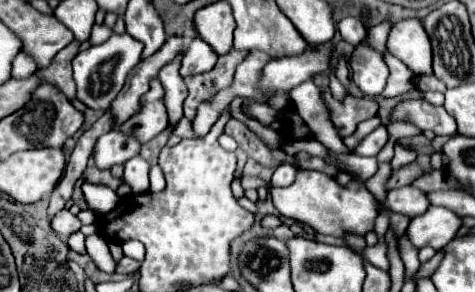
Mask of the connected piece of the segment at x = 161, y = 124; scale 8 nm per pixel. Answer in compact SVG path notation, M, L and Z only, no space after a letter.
M153 78L151 90L143 96L143 112L139 112L139 116L133 116L131 120L127 120L127 124L123 124L123 128L119 128L119 130L135 134L143 142L149 142L159 132L163 132L169 124L163 96L165 96L165 88L163 88L161 80Z

